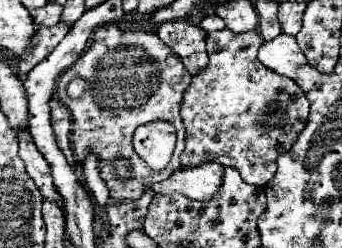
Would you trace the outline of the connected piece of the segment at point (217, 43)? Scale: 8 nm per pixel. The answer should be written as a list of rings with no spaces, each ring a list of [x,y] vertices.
[[[229,29],[207,33],[207,53],[209,63],[199,71],[183,95],[181,117],[187,129],[185,151],[181,153],[181,167],[197,167],[209,161],[235,167],[245,183],[265,185],[273,179],[277,171],[277,157],[291,149],[299,133],[305,129],[309,115],[309,101],[303,95],[301,87],[259,63],[257,59],[257,41],[263,41],[257,31],[233,33]]]

